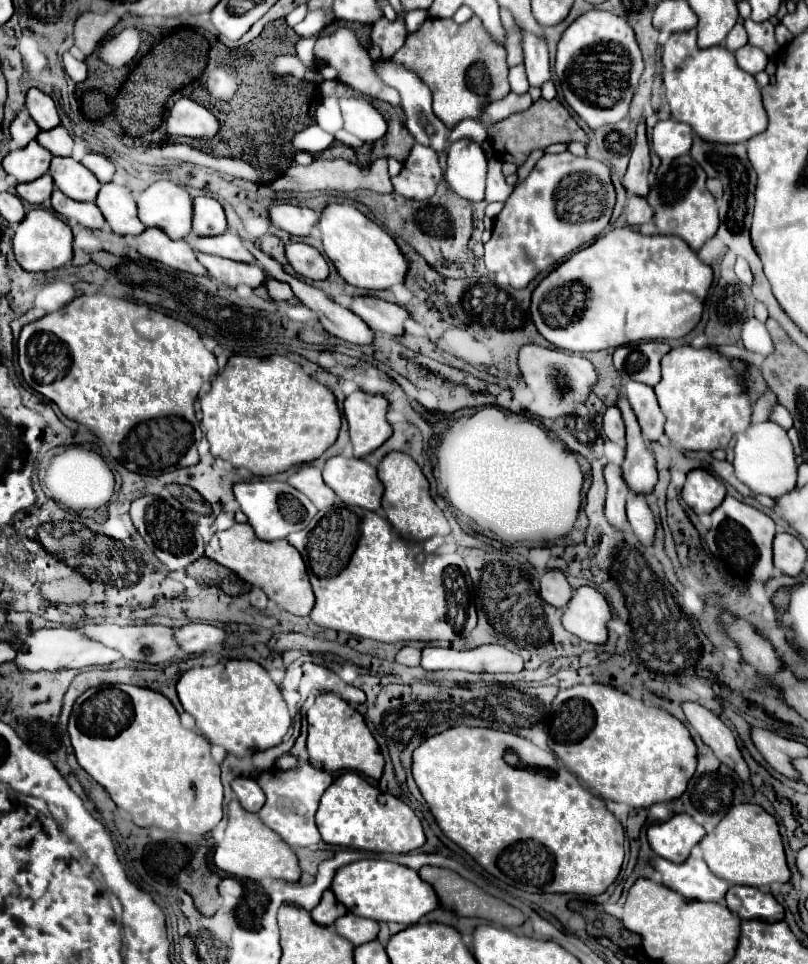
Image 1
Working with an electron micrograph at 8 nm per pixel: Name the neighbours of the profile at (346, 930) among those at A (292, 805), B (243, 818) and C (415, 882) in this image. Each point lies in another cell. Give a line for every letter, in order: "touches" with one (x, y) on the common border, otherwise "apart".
A: apart
B: apart
C: touches (363, 916)

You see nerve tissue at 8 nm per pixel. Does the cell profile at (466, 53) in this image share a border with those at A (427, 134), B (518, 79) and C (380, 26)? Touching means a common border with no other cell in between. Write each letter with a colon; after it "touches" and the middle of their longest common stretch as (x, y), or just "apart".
A: touches (427, 86)
B: touches (509, 80)
C: touches (396, 50)

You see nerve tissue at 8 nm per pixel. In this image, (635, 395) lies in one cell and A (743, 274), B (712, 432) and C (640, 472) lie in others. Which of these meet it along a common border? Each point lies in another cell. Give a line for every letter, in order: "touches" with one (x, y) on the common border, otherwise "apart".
A: apart
B: touches (658, 404)
C: touches (635, 418)

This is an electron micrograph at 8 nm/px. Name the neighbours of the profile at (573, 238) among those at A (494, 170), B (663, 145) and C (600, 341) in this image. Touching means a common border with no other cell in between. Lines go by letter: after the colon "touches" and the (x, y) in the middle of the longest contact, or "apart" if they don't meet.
A: touches (510, 194)
B: apart
C: touches (573, 253)

